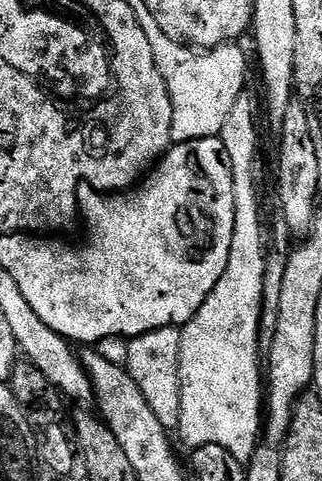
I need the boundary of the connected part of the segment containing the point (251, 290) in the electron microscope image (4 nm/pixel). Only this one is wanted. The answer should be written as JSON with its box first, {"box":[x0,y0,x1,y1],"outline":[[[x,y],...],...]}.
{"box":[177,88,269,462],"outline":[[[245,88],[237,96],[229,116],[225,116],[221,135],[227,153],[227,162],[233,172],[233,200],[235,223],[233,224],[233,248],[229,248],[229,264],[217,280],[217,288],[209,292],[205,304],[181,330],[179,353],[179,387],[181,388],[181,412],[177,437],[187,448],[217,444],[225,448],[239,462],[251,461],[256,446],[261,442],[261,419],[265,414],[265,382],[261,377],[261,347],[259,345],[259,316],[263,310],[264,265],[269,253],[265,245],[265,222],[259,219],[259,194],[255,191],[255,153],[259,150],[259,132],[255,128],[255,102],[250,89]]]}

